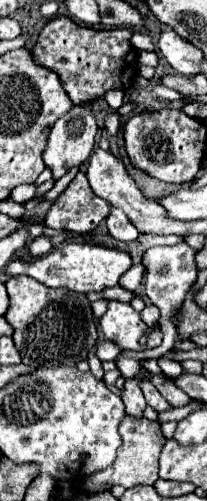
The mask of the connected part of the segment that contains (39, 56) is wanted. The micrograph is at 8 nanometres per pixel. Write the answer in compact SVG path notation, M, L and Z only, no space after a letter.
M68 16L52 18L38 34L36 46L32 48L34 60L60 76L64 90L72 98L74 104L96 100L106 90L128 90L138 74L136 50L130 44L130 36L134 32L128 28L112 28L112 30L96 30L78 26Z

